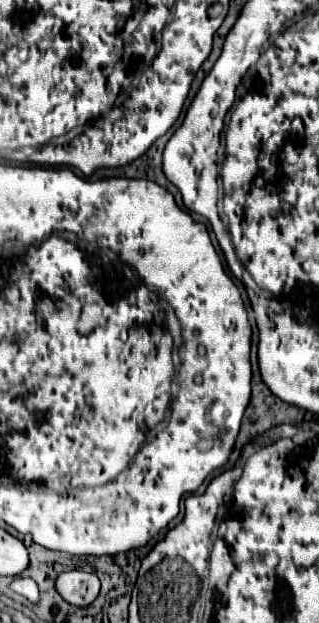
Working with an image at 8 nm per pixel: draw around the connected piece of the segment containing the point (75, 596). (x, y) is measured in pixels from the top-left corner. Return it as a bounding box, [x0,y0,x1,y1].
[55,570,99,606]

